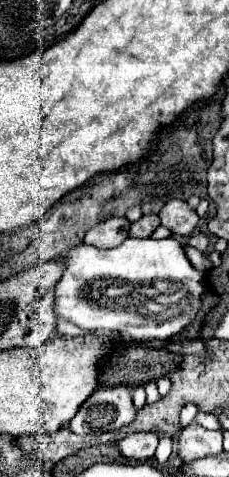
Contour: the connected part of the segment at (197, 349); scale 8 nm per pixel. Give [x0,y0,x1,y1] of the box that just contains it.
[165,339,207,357]

